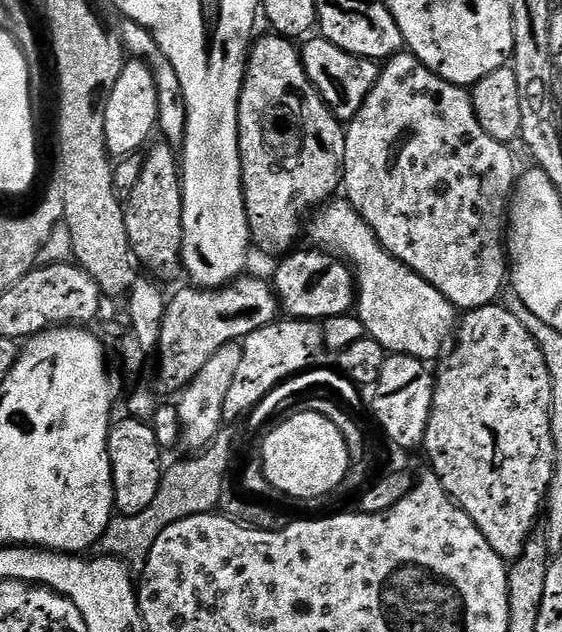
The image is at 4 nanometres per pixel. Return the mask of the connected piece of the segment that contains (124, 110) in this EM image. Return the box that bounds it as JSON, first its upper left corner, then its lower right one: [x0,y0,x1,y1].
[105,59,159,160]

